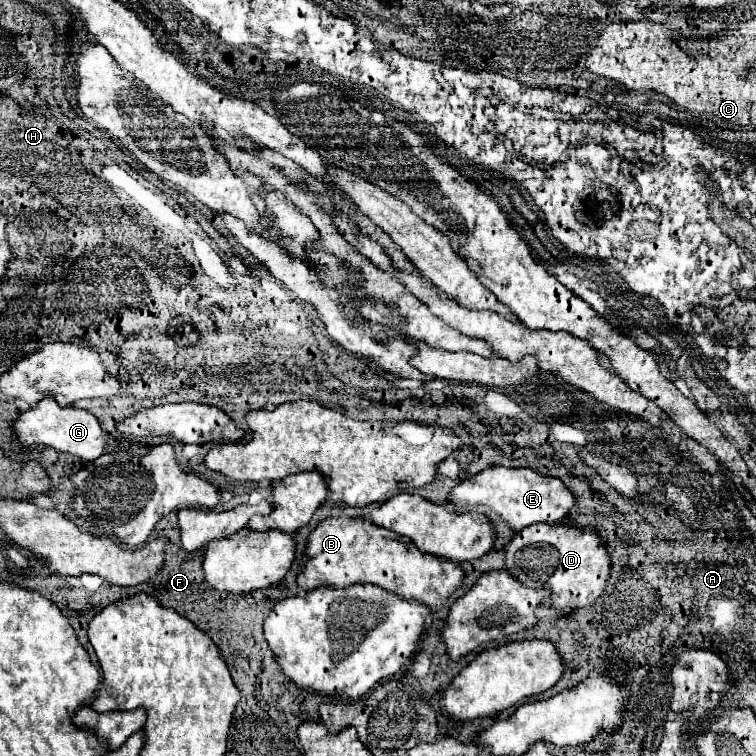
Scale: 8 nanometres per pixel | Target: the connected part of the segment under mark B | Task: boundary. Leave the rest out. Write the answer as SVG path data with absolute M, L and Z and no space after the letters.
M329 517L321 521L307 537L305 561L297 575L297 585L303 591L313 591L317 587L345 589L357 583L371 583L401 599L417 601L431 609L439 609L461 581L463 571L457 563L425 555L411 539L377 527L361 517Z

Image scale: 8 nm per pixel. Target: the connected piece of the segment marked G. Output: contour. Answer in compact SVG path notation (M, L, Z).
M45 397L33 409L19 413L19 417L13 421L11 429L23 447L47 445L55 451L75 455L81 461L93 461L93 459L101 457L103 453L109 453L111 447L117 445L117 441L99 427L99 421L89 411L75 409L75 407L61 409L57 405L57 401L53 401L53 397Z

